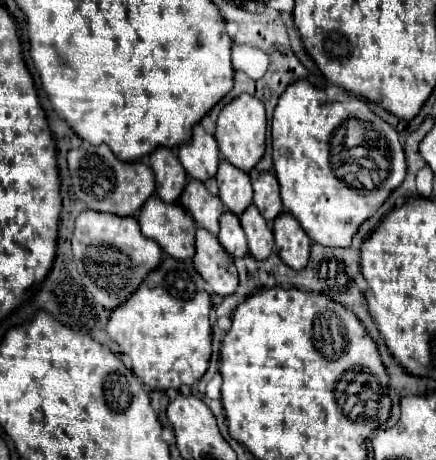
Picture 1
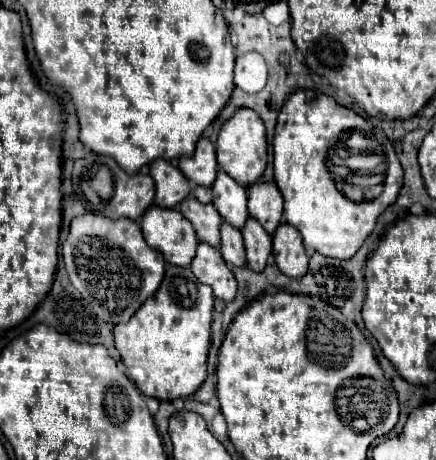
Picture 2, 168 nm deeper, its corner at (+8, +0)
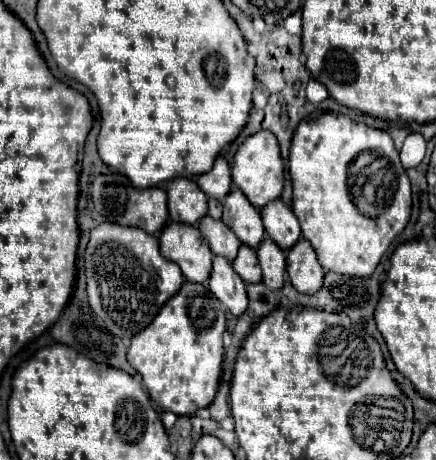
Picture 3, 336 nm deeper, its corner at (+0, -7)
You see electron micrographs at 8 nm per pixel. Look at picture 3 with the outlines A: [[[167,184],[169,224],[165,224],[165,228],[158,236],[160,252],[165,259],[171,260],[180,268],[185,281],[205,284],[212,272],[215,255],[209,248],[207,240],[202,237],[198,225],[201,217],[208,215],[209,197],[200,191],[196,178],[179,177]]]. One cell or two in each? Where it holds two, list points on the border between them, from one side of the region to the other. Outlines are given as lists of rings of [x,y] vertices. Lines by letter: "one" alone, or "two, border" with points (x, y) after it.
A: two, border (169, 221), (183, 223), (197, 225)

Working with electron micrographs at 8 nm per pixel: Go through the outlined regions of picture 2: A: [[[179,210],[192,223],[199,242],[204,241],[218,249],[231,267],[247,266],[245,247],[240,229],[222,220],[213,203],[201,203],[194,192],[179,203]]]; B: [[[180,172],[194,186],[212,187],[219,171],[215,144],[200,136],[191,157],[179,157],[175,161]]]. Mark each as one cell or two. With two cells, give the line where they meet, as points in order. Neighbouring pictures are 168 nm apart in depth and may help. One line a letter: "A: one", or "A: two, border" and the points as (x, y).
A: two, border (223, 220), (218, 230), (220, 237), (218, 247)
B: one

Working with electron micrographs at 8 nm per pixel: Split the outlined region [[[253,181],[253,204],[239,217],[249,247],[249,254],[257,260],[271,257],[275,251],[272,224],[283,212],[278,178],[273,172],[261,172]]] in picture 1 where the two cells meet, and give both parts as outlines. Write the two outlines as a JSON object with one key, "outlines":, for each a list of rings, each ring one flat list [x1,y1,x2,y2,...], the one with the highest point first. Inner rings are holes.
{"outlines":[[[261,172,260,177,253,181,253,204,264,216,269,225,283,212,284,206,280,198,278,178,273,172]],[[250,205,239,219,247,238,251,257,255,257,260,261,271,257,271,253,275,251,275,237,272,225,264,220,264,216,256,205]]]}

